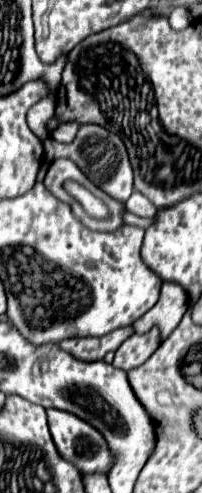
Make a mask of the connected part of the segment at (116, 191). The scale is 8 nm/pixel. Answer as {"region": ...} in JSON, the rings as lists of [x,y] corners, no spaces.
{"region":[[[81,124],[77,138],[71,144],[45,142],[43,146],[47,160],[57,160],[57,158],[73,160],[81,168],[81,172],[111,198],[119,202],[127,202],[127,198],[133,194],[133,168],[127,156],[127,148],[123,140],[117,134],[109,132],[107,128],[101,128],[97,124]]]}

